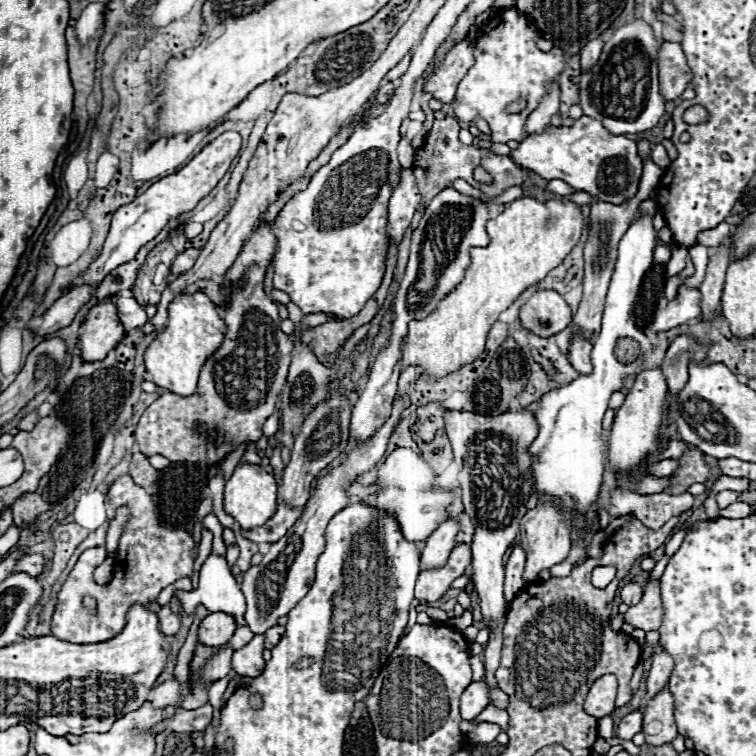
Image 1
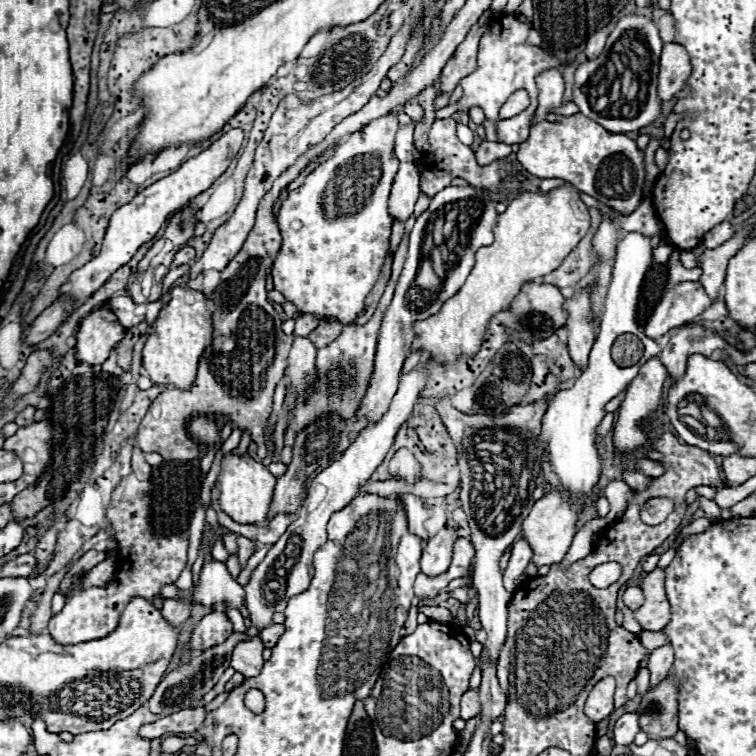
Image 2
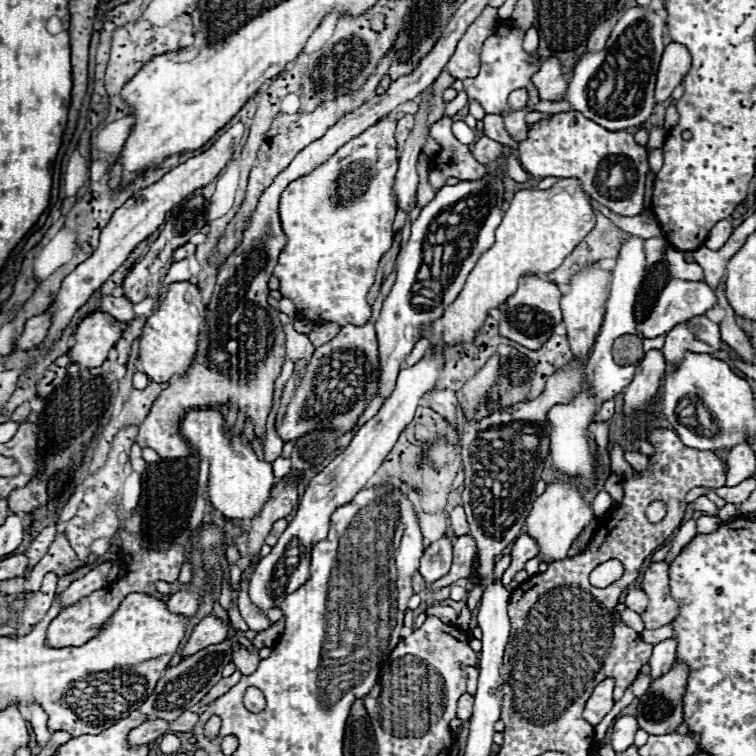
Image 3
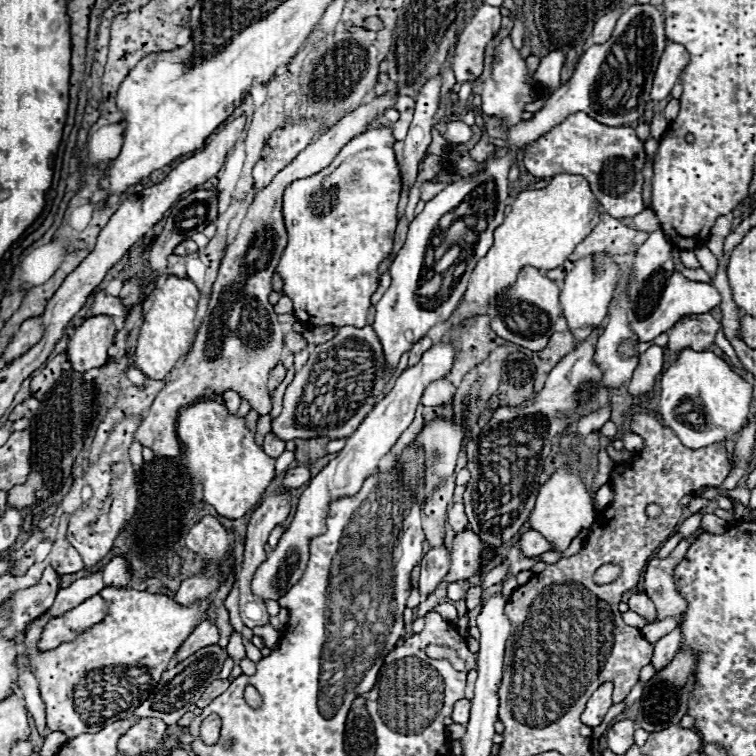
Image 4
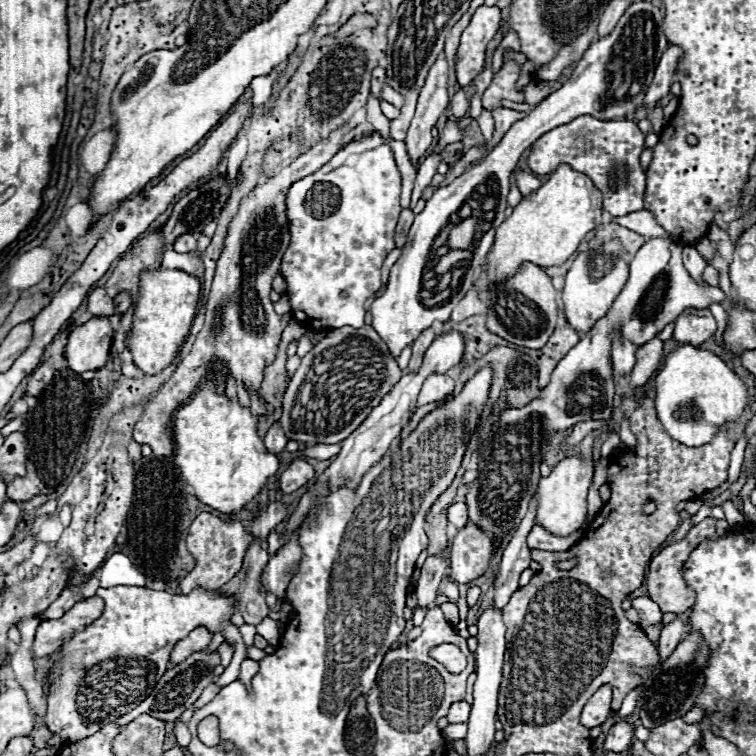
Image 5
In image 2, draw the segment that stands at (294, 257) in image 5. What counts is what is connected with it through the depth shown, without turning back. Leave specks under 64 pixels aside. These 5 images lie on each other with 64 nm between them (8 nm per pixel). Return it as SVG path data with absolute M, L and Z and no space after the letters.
M398 110L370 122L360 132L342 142L334 156L318 164L302 186L292 190L278 210L278 226L282 234L282 250L278 252L272 276L274 288L286 296L302 314L318 314L334 318L340 324L354 322L364 312L364 300L380 276L382 262L390 248L392 216L388 212L388 196L398 172L398 158L394 154L394 138L398 130Z

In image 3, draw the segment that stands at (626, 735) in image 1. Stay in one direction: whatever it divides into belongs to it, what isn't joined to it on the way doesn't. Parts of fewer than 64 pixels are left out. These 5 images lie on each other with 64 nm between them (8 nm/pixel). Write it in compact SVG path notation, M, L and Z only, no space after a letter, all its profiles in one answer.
M634 716L616 718L612 726L612 736L610 736L610 744L614 752L624 752L628 746L632 746L636 730L638 730L638 722Z

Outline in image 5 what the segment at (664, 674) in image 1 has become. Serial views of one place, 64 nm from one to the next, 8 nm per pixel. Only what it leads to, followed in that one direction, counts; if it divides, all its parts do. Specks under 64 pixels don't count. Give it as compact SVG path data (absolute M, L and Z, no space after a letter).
M674 618L668 626L664 626L660 640L658 640L658 652L660 652L660 660L666 660L672 650L678 646L678 642L684 638L686 634L686 624L680 618Z

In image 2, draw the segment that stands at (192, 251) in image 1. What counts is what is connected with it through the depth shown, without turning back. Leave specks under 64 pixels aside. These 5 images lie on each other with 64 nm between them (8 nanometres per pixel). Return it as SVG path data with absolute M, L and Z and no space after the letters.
M184 246L184 248L180 248L180 250L176 252L172 266L180 266L180 264L186 264L186 262L190 262L194 256L196 256L194 248L192 248L192 246Z

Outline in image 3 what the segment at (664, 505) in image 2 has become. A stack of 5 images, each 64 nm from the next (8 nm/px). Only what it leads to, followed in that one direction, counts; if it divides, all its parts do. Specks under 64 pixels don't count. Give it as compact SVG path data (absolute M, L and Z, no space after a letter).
M652 502L648 508L646 508L646 516L650 518L650 522L658 522L666 516L666 506L662 502Z

